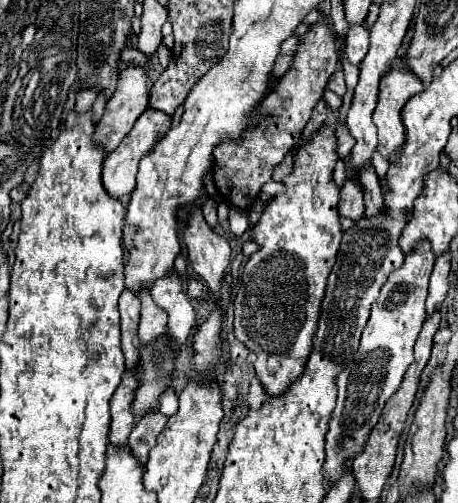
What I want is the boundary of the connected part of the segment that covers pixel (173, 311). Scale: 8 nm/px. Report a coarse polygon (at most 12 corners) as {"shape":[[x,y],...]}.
{"shape":[[175,270],[151,296],[169,316],[167,332],[181,346],[195,312]]}

